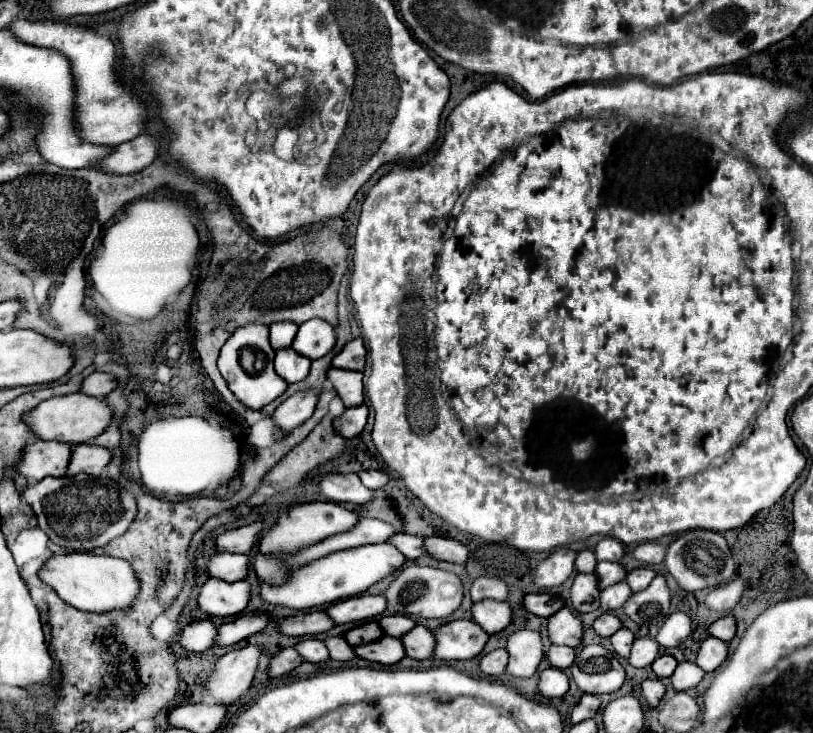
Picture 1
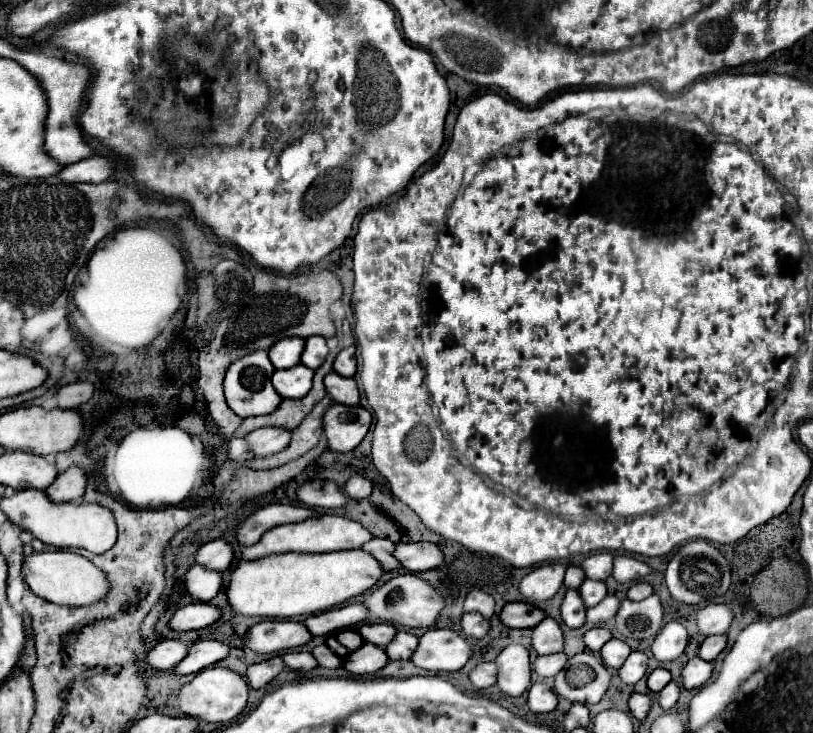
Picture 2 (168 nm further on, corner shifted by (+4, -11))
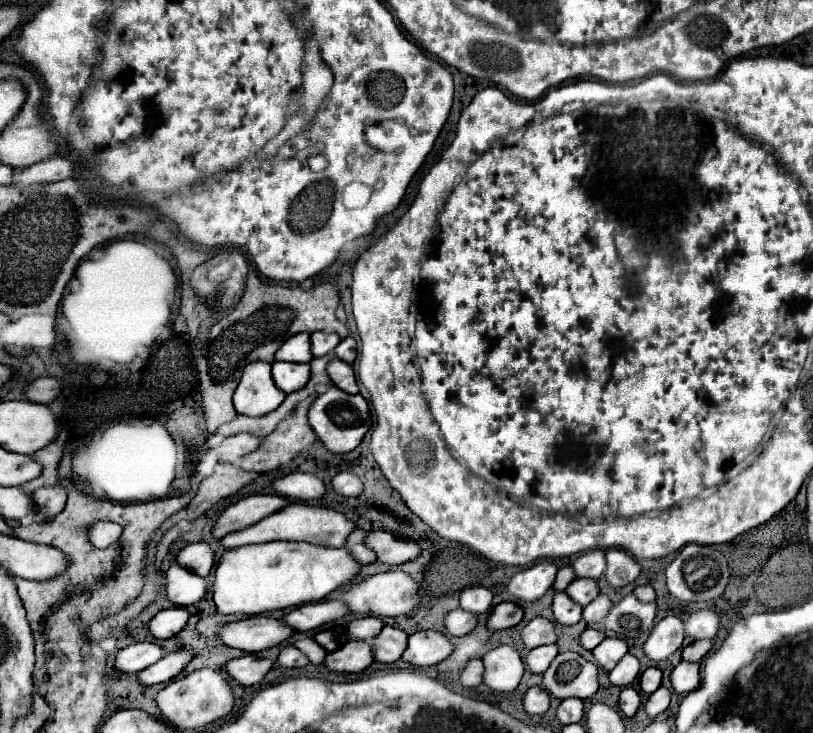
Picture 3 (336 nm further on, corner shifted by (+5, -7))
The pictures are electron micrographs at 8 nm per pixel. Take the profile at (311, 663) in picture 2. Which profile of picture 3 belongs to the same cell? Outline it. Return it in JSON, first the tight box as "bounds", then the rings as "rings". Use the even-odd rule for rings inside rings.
{"bounds":[278,647,308,667],"rings":[[[284,647],[280,651],[280,657],[278,657],[278,663],[282,667],[304,667],[308,665],[308,657],[298,649],[298,647]]]}

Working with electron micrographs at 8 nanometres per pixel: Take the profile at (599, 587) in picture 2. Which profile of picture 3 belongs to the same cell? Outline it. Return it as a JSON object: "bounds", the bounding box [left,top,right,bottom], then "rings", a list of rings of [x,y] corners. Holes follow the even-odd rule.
{"bounds":[566,579,600,607],"rings":[[[574,579],[574,581],[566,587],[566,593],[568,593],[576,603],[580,603],[582,607],[586,607],[594,597],[598,597],[600,587],[598,587],[598,581],[594,581],[594,579]]]}

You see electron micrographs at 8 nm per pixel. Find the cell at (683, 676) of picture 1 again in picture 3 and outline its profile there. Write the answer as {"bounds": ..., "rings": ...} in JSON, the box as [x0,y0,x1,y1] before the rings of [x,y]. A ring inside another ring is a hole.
{"bounds":[644,687,670,717],"rings":[[[660,687],[660,689],[656,689],[656,691],[648,697],[644,709],[646,709],[646,713],[648,713],[650,717],[656,717],[656,715],[660,715],[662,711],[666,711],[668,705],[670,705],[670,689]]]}

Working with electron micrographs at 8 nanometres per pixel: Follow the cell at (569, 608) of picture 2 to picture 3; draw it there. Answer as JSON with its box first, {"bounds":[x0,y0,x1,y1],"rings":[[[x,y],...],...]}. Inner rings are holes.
{"bounds":[552,591,582,625],"rings":[[[564,591],[554,595],[552,611],[554,611],[554,617],[560,625],[574,625],[582,619],[582,607],[576,601],[572,601],[570,597],[566,597]]]}

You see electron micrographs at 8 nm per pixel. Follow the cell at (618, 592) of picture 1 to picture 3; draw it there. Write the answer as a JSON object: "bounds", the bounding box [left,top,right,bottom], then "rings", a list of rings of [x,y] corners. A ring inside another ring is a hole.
{"bounds":[584,595,612,623],"rings":[[[598,595],[590,605],[584,607],[584,621],[586,623],[600,623],[608,611],[612,609],[612,601],[606,595]]]}

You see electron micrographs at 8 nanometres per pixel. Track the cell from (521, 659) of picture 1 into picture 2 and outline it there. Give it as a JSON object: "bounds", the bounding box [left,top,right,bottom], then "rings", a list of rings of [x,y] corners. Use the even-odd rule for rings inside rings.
{"bounds":[495,645,531,697],"rings":[[[507,645],[495,659],[497,687],[511,697],[519,697],[529,689],[531,665],[529,651],[523,645]]]}

